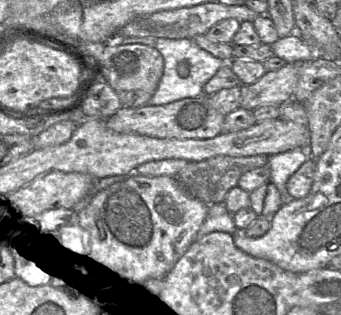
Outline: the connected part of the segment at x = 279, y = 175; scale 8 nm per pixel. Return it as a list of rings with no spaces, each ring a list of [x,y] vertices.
[[[295,148],[269,156],[267,166],[270,169],[270,182],[279,190],[283,202],[293,199],[287,191],[288,179],[309,158],[309,152],[303,148]]]

